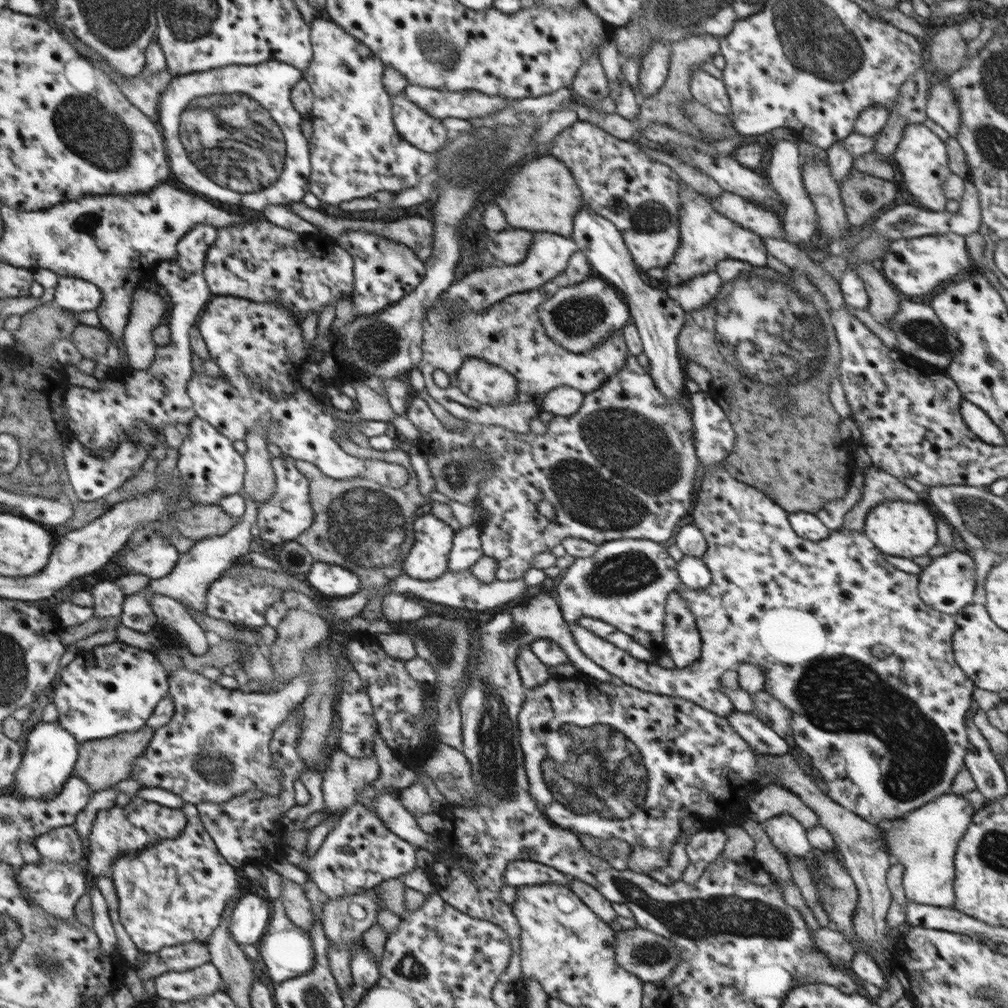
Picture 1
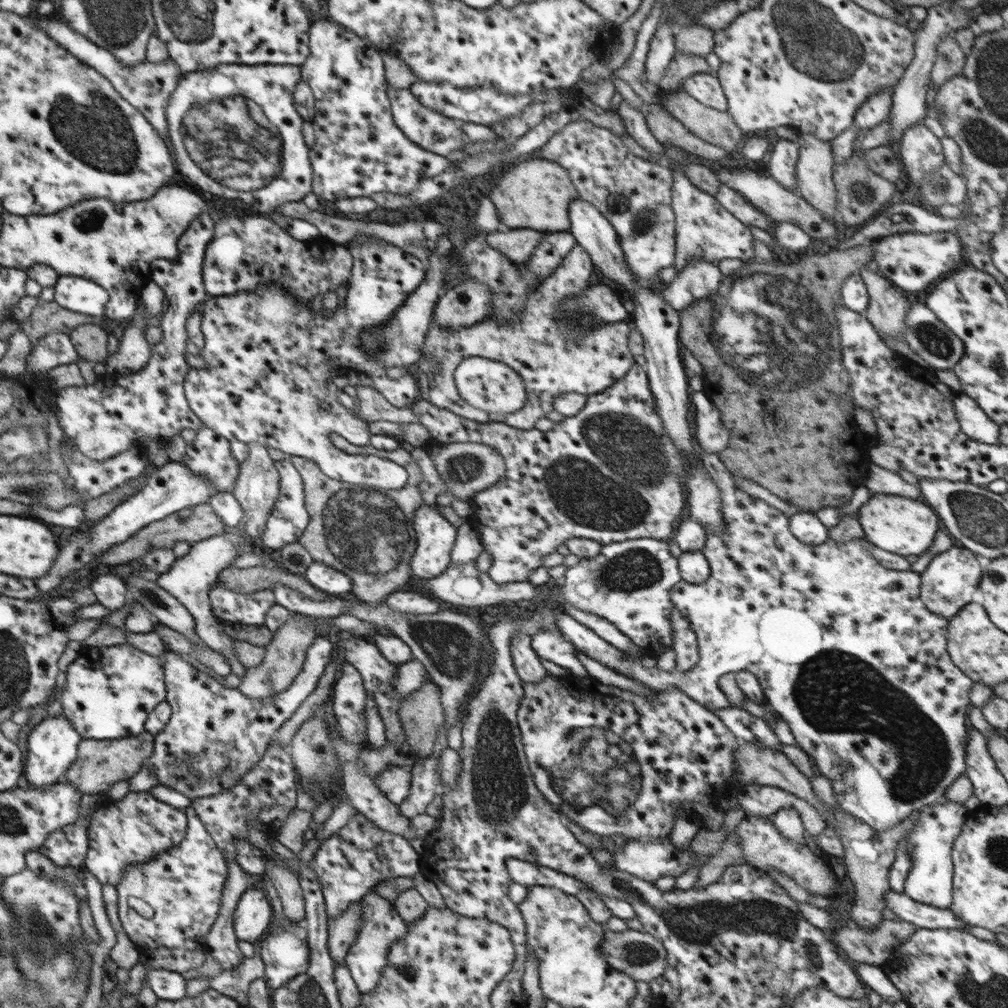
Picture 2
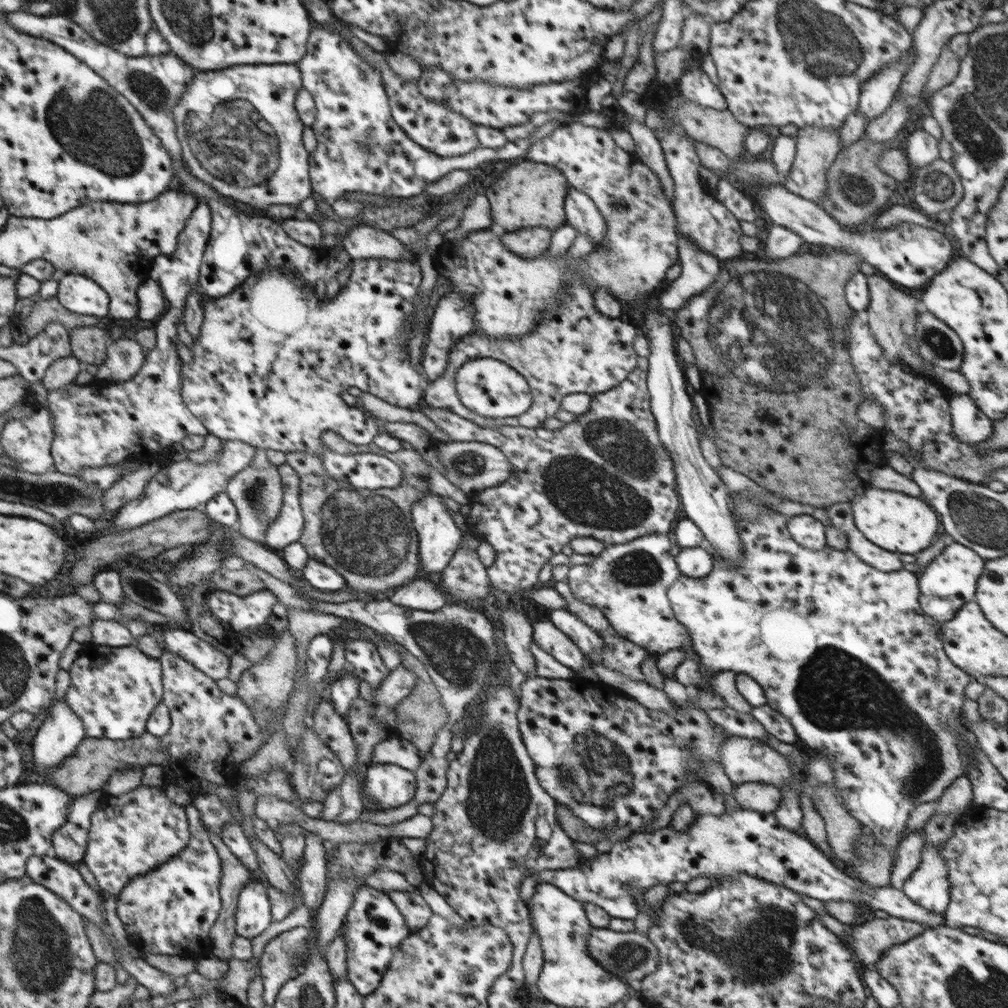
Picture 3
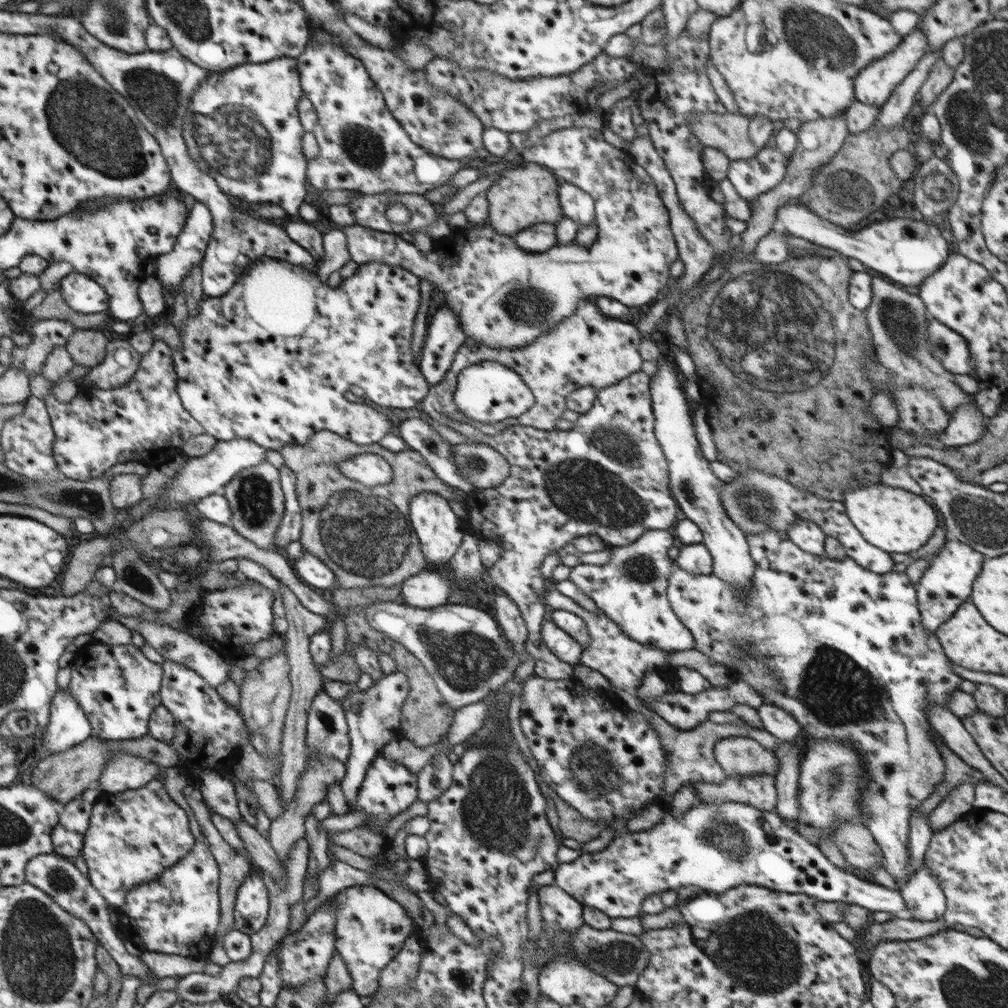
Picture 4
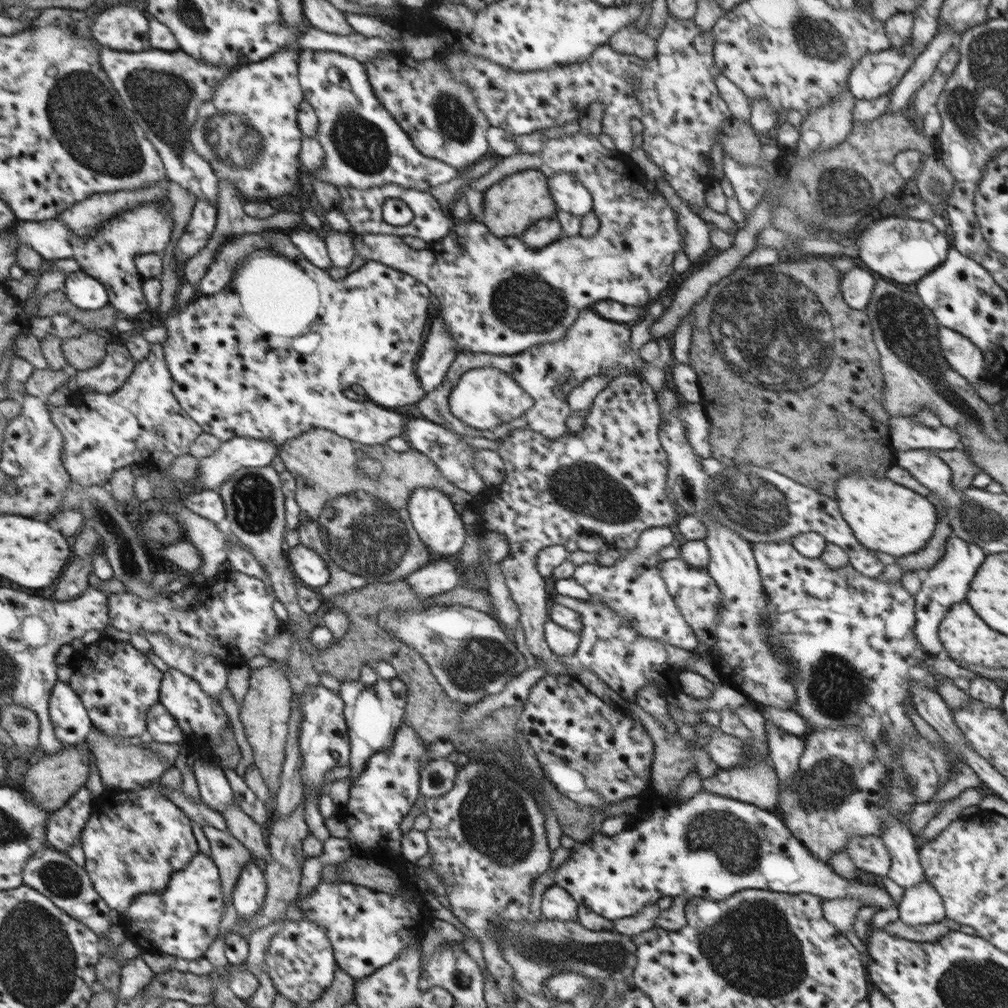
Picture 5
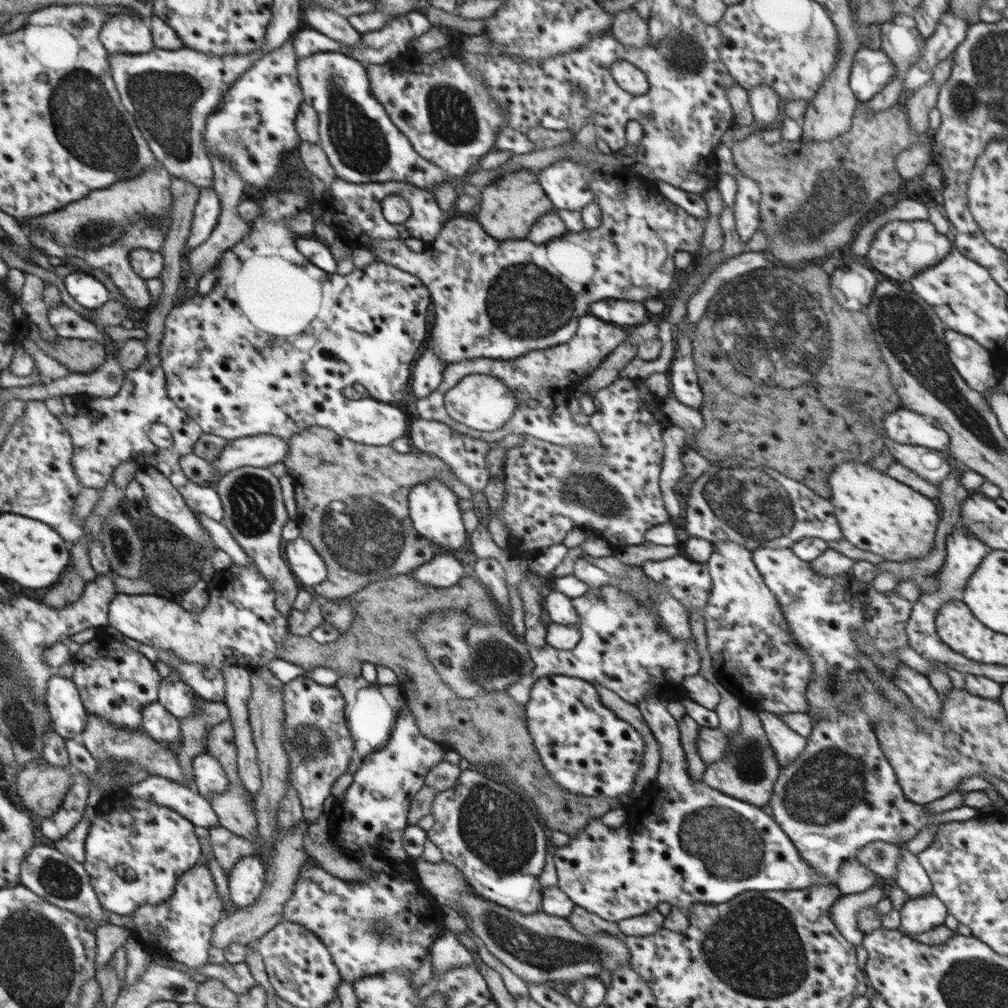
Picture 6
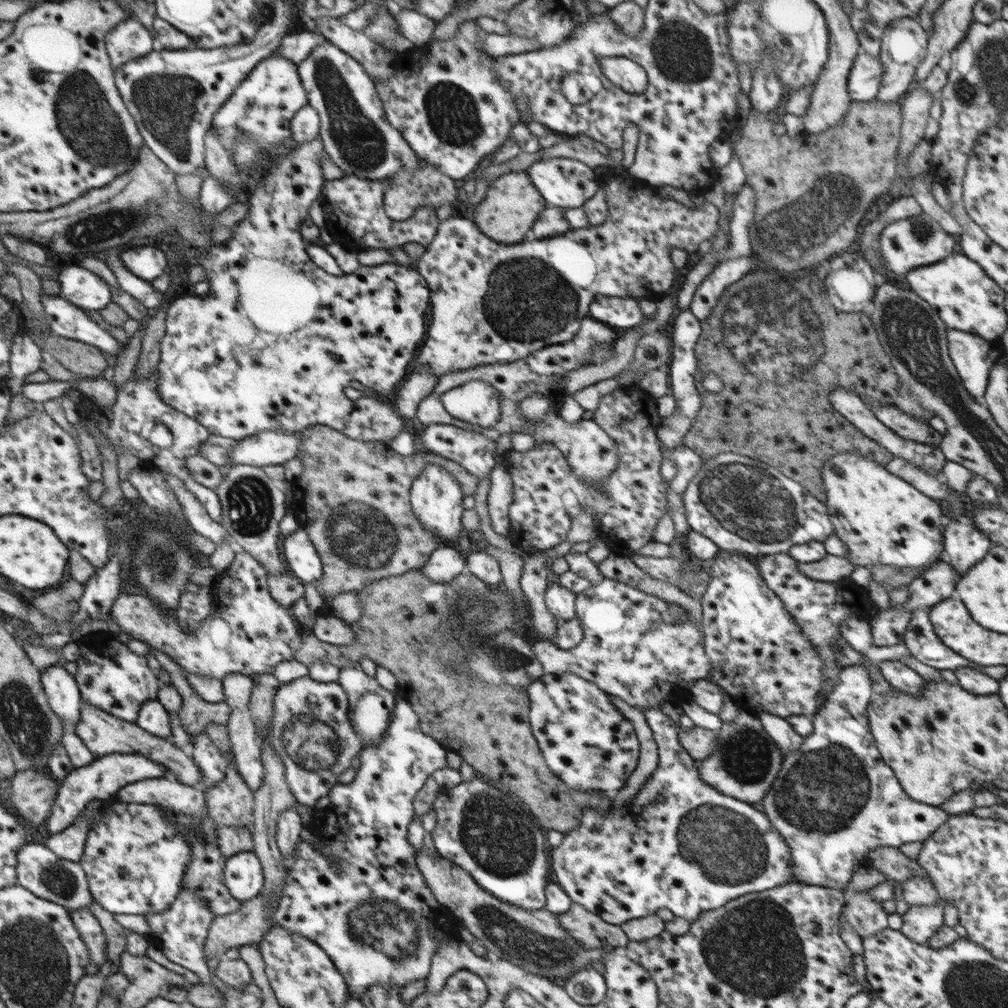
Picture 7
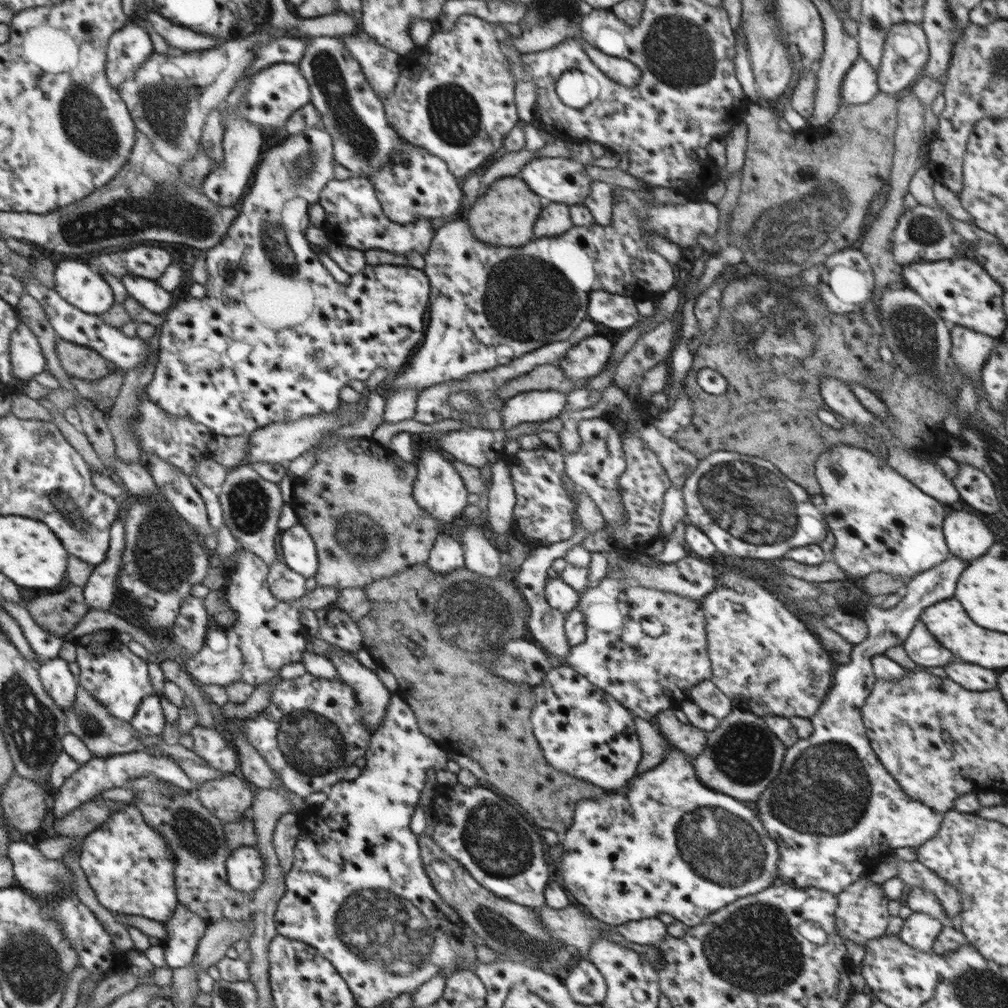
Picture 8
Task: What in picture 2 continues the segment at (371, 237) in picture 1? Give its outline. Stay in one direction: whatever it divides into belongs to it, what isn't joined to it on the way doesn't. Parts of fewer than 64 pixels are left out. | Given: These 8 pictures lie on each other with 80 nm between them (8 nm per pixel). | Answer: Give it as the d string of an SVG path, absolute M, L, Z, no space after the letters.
M364 241L361 245L355 245L349 242L345 244L353 256L353 269L351 277L348 282L348 294L346 296L346 302L344 306L337 307L336 311L332 315L328 315L322 310L320 313L311 313L310 302L300 302L288 293L288 289L284 289L282 285L264 285L260 289L256 289L252 292L238 292L234 295L229 296L209 296L205 298L202 304L203 317L201 320L201 331L205 338L205 345L201 351L202 358L208 363L206 369L189 368L184 381L184 394L188 399L190 408L194 411L194 414L203 421L203 424L208 428L211 428L217 435L223 436L226 440L232 441L237 440L243 443L260 443L268 447L274 447L282 452L285 452L291 456L301 456L312 460L318 465L318 468L330 478L339 480L340 482L349 483L351 486L360 487L374 487L378 490L381 489L400 489L406 485L409 474L407 470L401 465L392 462L391 460L380 458L374 455L364 454L346 454L331 441L330 435L332 433L338 433L343 436L348 442L355 445L368 445L371 439L369 428L367 427L368 422L362 420L356 415L355 410L346 409L343 405L338 403L336 399L336 392L343 390L345 386L363 387L367 386L374 388L384 395L390 404L393 404L396 408L410 407L418 398L420 398L420 389L418 379L412 375L405 367L406 366L381 366L379 360L375 360L375 357L367 356L366 349L363 348L363 344L360 344L359 334L362 331L367 331L370 327L380 328L384 323L395 315L395 312L403 306L403 302L407 300L408 296L412 295L412 292L416 291L416 288L420 286L421 282L426 276L426 265L425 262L419 258L412 256L410 253L404 252L401 248L394 246L390 243L369 243Z

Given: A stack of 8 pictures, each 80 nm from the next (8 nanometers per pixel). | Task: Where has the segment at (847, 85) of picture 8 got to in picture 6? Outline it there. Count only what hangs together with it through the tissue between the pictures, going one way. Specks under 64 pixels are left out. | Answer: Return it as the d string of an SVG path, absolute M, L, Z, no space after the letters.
M862 47L856 52L849 76L849 86L859 101L880 93L896 75L896 63L882 50Z

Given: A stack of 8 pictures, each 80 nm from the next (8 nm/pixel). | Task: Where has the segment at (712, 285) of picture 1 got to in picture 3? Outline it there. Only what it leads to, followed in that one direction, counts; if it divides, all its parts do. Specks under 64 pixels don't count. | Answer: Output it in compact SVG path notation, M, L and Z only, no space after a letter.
M677 230L681 273L658 296L660 308L674 314L692 297L704 293L721 273L721 261L698 248Z

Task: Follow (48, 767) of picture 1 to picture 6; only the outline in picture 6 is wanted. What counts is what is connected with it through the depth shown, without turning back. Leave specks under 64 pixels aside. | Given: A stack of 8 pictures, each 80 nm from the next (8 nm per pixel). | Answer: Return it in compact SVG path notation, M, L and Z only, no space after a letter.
M53 674L48 680L45 705L58 736L74 739L84 732L89 716L72 679Z

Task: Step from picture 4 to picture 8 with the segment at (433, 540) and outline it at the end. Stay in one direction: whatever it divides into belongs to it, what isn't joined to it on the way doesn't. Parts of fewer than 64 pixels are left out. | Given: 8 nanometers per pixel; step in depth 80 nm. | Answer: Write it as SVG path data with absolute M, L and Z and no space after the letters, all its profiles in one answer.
M440 448L424 449L424 451L416 453L416 457L418 458L418 476L414 481L416 503L422 508L422 511L426 511L442 526L452 524L468 505L469 493L464 487L463 478L456 472L449 456L444 454Z

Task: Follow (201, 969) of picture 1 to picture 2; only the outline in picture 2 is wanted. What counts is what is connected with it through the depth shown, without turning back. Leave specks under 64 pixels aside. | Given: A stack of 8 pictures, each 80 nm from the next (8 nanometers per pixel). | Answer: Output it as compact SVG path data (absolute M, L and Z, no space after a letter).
M166 969L148 970L146 984L158 999L178 1001L186 998L186 980L179 973Z

